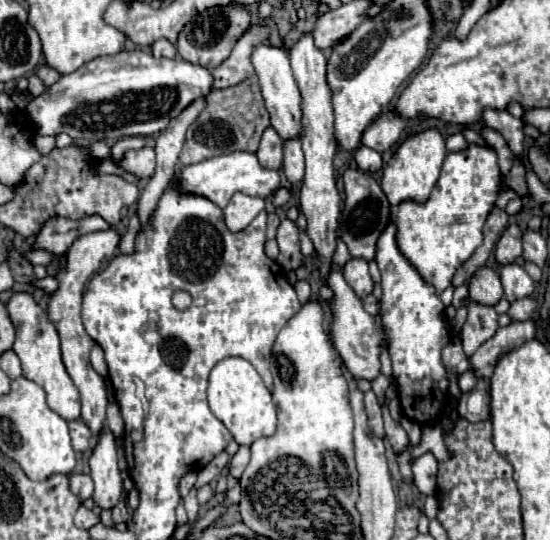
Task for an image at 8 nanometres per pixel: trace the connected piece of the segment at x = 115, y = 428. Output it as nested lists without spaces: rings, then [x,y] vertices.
[[[114,400],[108,402],[108,416],[106,416],[106,426],[110,428],[110,432],[114,434],[114,438],[118,440],[124,434],[124,420],[120,416],[120,408]]]

